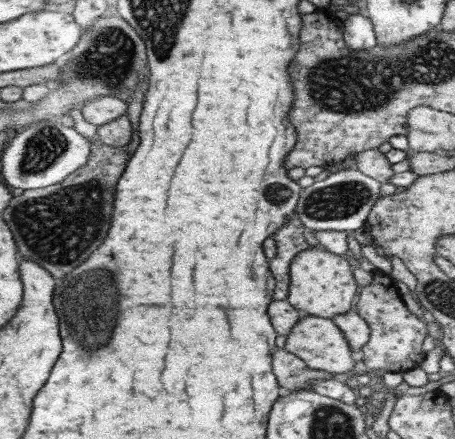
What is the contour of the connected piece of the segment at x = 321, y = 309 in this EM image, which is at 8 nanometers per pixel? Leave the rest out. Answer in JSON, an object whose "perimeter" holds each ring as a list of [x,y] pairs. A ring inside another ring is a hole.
{"perimeter":[[[312,246],[298,254],[292,260],[291,291],[288,300],[296,310],[305,315],[333,319],[340,314],[350,313],[354,308],[354,296],[359,294],[360,287],[344,256],[332,254],[327,249]]]}

